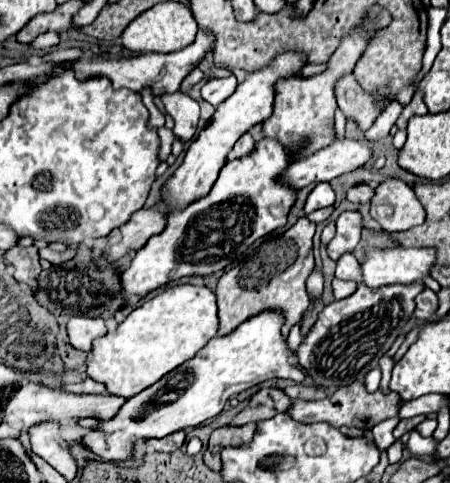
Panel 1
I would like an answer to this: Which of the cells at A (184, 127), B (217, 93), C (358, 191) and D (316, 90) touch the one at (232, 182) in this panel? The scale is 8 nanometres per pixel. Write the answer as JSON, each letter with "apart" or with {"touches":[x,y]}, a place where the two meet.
{"A":"apart","B":"apart","C":"apart","D":{"touches":[281,145]}}

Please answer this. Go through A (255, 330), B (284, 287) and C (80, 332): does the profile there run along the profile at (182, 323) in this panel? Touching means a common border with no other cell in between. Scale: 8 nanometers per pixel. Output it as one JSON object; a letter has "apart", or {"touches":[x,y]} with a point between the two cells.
{"A":{"touches":[171,370]},"B":{"touches":[217,312]},"C":{"touches":[95,339]}}

